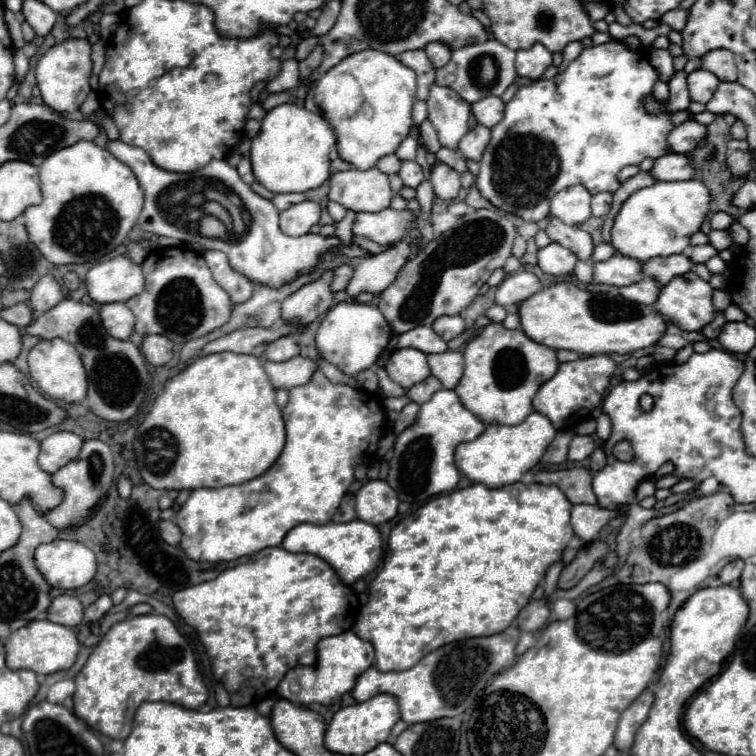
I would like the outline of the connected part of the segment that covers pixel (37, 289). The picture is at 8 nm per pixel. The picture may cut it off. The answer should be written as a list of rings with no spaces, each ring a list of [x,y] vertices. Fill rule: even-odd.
[[[43,275],[43,279],[39,279],[39,283],[33,287],[31,307],[35,315],[41,315],[51,307],[55,307],[63,297],[65,295],[61,291],[61,283],[53,275]]]

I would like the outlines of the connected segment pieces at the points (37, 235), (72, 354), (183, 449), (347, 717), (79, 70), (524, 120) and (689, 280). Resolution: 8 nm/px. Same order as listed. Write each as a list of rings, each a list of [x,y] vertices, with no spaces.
[[[77,141],[49,155],[39,167],[43,201],[25,209],[29,239],[45,259],[57,265],[95,263],[127,241],[143,209],[143,189],[135,173],[93,141]]]
[[[51,339],[51,341],[39,341],[29,351],[29,377],[39,385],[41,393],[55,401],[65,403],[81,403],[87,395],[87,375],[85,367],[81,363],[81,357],[77,349],[63,341],[63,339]]]
[[[211,353],[197,357],[183,371],[171,377],[157,395],[151,411],[137,427],[133,441],[137,467],[145,483],[153,489],[201,489],[245,483],[263,475],[285,445],[285,427],[281,409],[275,403],[275,387],[271,385],[261,361],[253,355]]]
[[[375,695],[369,701],[363,703],[353,703],[349,707],[339,709],[325,733],[325,747],[333,753],[343,753],[343,755],[365,755],[371,751],[371,747],[377,747],[379,743],[385,743],[393,725],[401,719],[399,715],[399,703],[393,695]]]
[[[67,39],[51,47],[37,63],[35,69],[37,85],[43,97],[43,103],[59,113],[73,113],[81,107],[89,95],[89,77],[91,77],[91,45],[85,39]]]
[[[609,41],[609,43],[603,43],[603,45],[593,45],[593,47],[583,49],[581,55],[579,55],[575,61],[571,61],[569,67],[567,67],[563,73],[555,75],[553,79],[535,81],[535,83],[529,85],[529,87],[521,87],[521,89],[515,93],[515,97],[507,103],[503,121],[499,121],[499,123],[491,129],[491,141],[489,141],[489,145],[487,145],[483,157],[481,157],[481,163],[479,163],[481,169],[479,169],[477,181],[475,181],[479,193],[481,193],[487,201],[491,201],[491,205],[495,205],[495,207],[499,207],[499,209],[503,209],[503,211],[507,211],[507,213],[513,213],[513,215],[517,215],[517,217],[521,217],[521,219],[525,219],[525,221],[541,221],[541,219],[549,217],[549,215],[551,215],[551,213],[549,213],[549,201],[553,199],[553,195],[559,193],[559,191],[565,189],[565,187],[571,187],[571,185],[583,185],[583,187],[587,187],[587,191],[589,191],[591,195],[601,193],[601,191],[615,193],[615,191],[619,189],[617,173],[619,173],[623,167],[627,167],[627,165],[639,165],[639,163],[641,163],[643,159],[647,159],[647,157],[657,159],[657,157],[669,153],[667,135],[669,135],[669,133],[673,131],[673,127],[675,127],[675,125],[671,123],[671,113],[667,113],[667,111],[649,113],[649,111],[645,109],[645,103],[643,103],[643,99],[645,99],[647,95],[653,93],[653,85],[657,83],[657,79],[659,79],[659,77],[657,77],[657,71],[655,71],[655,67],[649,63],[649,59],[647,59],[647,55],[645,55],[643,51],[633,51],[633,49],[629,49],[629,47],[627,47],[625,43],[621,43],[621,41]]]
[[[689,271],[687,275],[671,279],[671,283],[667,283],[661,289],[655,307],[665,319],[675,323],[679,329],[683,329],[683,331],[701,331],[715,317],[711,295],[713,295],[713,287],[707,281],[703,281],[701,277],[697,277],[693,271]]]

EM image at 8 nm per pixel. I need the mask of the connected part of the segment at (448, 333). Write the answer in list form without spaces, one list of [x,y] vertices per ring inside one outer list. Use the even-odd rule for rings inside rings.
[[[459,315],[439,317],[439,319],[435,319],[433,329],[435,329],[445,341],[451,341],[451,339],[459,337],[459,335],[465,331],[465,321],[463,321],[463,317],[459,317]]]

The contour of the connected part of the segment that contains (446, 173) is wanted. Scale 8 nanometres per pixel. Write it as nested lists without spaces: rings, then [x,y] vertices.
[[[437,163],[431,169],[429,181],[431,181],[435,195],[441,197],[441,199],[445,199],[445,201],[455,199],[457,193],[459,193],[459,189],[461,189],[459,173],[455,169],[451,169],[449,165],[445,165],[445,163]]]

